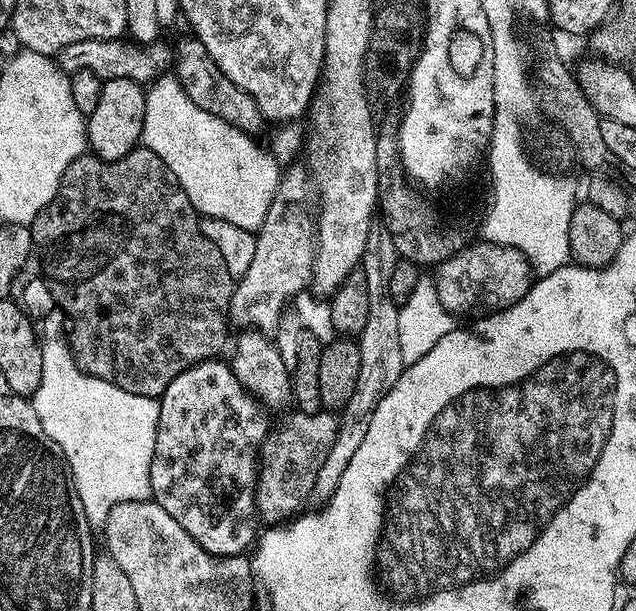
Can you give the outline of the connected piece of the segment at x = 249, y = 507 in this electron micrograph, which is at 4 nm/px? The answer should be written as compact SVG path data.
M219 358L208 359L204 363L195 363L190 369L178 373L170 385L166 385L164 394L160 396L158 402L160 412L158 413L158 429L154 437L154 455L150 461L150 485L152 486L152 499L186 529L190 535L202 547L212 555L244 555L245 552L257 542L258 530L258 512L256 509L256 477L260 469L260 446L264 443L264 438L268 436L270 422L264 414L265 408L262 406L260 399L247 390L238 381L238 377L232 371L227 362L220 363Z

